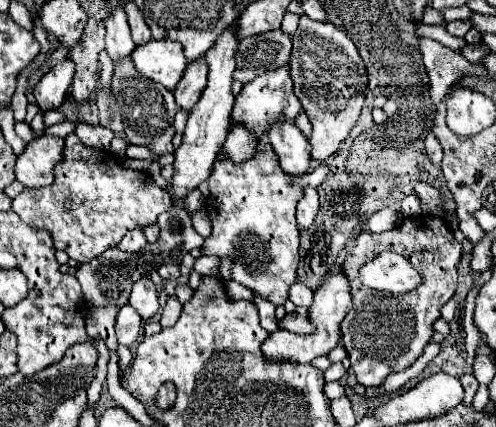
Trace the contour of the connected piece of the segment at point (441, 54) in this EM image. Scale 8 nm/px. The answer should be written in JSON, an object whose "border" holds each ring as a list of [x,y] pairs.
{"border":[[[419,38],[419,48],[423,52],[423,62],[427,68],[429,76],[429,92],[431,92],[431,102],[437,106],[447,88],[453,86],[461,74],[473,76],[479,72],[477,64],[467,62],[461,52],[451,50],[435,40],[429,38]]]}

